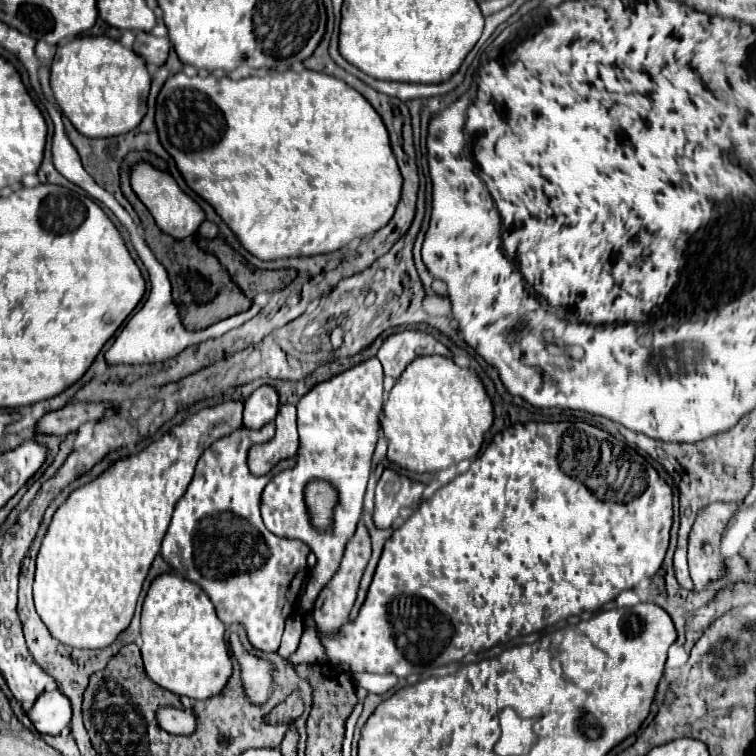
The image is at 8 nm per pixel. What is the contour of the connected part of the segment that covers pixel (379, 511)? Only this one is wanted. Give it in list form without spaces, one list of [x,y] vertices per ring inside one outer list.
[[[386,469],[376,485],[376,507],[374,507],[374,523],[380,529],[392,527],[404,505],[414,505],[420,501],[424,491],[422,483],[410,481],[408,477]]]

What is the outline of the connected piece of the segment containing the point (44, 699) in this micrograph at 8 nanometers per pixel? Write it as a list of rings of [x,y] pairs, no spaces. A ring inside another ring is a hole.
[[[58,689],[52,693],[42,693],[36,703],[28,709],[28,719],[42,735],[58,735],[68,727],[72,717],[70,701]]]

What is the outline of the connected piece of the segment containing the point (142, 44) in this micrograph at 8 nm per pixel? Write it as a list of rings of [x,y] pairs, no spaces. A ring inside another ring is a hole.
[[[136,33],[136,41],[132,47],[148,65],[148,71],[154,73],[166,59],[170,51],[170,41],[162,37],[154,37],[152,33]]]

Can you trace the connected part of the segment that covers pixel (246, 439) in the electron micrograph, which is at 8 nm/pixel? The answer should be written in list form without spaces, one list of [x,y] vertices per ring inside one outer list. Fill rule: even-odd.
[[[268,423],[260,429],[248,429],[240,427],[238,431],[232,431],[230,435],[214,441],[198,459],[196,473],[192,483],[188,485],[186,495],[176,503],[172,523],[166,531],[166,537],[162,541],[162,555],[166,557],[180,557],[180,573],[198,583],[210,601],[216,607],[216,615],[224,625],[242,623],[248,631],[250,643],[260,651],[276,651],[280,647],[282,627],[284,621],[292,615],[296,599],[300,595],[300,587],[306,579],[306,555],[310,553],[310,547],[302,541],[278,537],[272,531],[266,529],[266,525],[260,521],[260,495],[266,487],[266,483],[272,479],[274,473],[280,473],[284,469],[290,469],[296,465],[296,459],[284,459],[280,461],[270,473],[264,477],[254,477],[246,465],[248,449],[254,443],[264,443],[274,437],[274,423]]]

